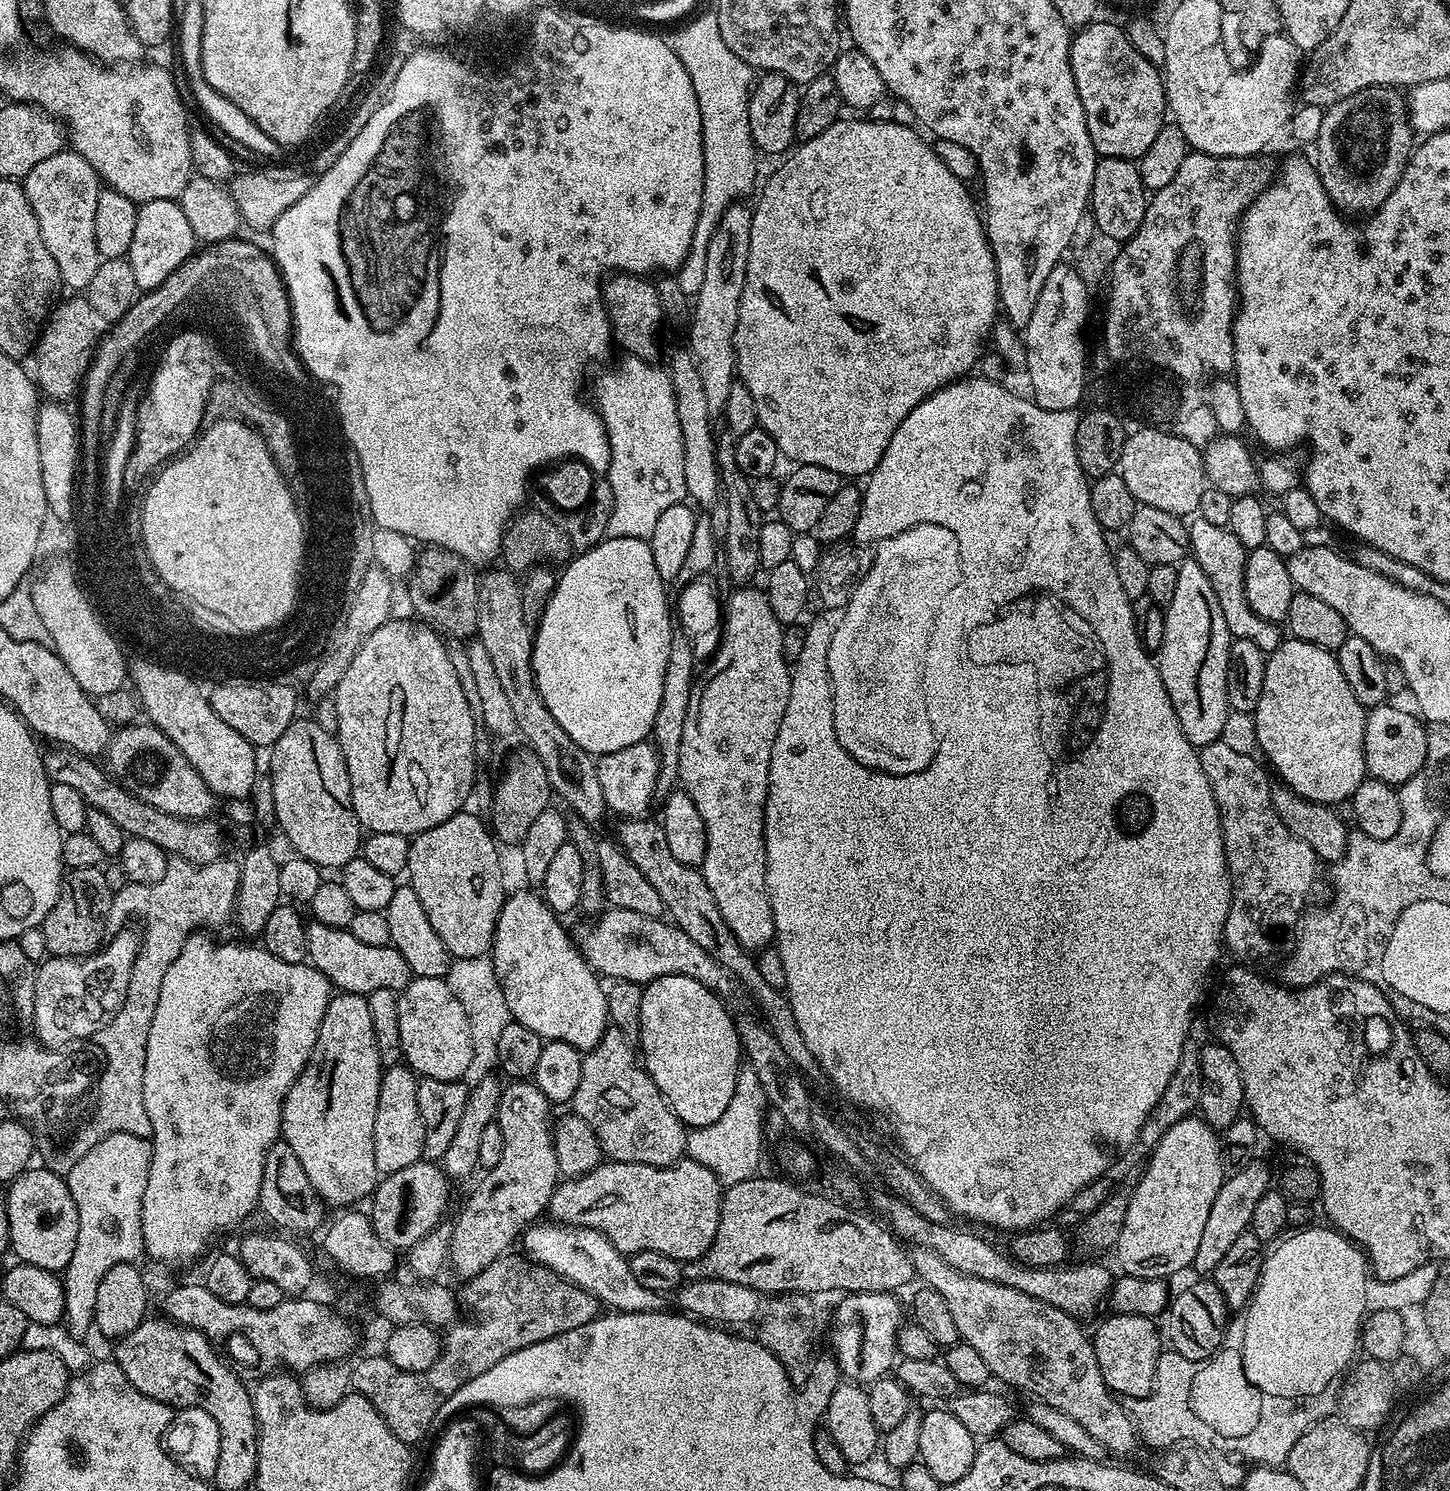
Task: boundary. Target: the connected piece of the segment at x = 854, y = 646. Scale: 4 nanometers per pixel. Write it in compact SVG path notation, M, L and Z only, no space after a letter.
M920 523L918 526L911 527L910 530L902 531L898 535L881 537L873 549L873 558L870 570L867 571L866 577L859 583L858 587L852 592L848 599L847 606L841 611L839 620L836 623L833 641L830 642L829 653L827 654L827 668L830 670L832 686L832 707L831 712L834 714L834 730L841 742L842 748L848 754L855 758L859 764L866 765L868 768L874 768L879 772L892 774L893 772L908 772L908 770L918 770L922 768L930 754L932 746L928 746L928 728L924 728L924 716L922 716L922 694L918 688L920 682L920 670L922 670L922 660L924 660L924 646L926 646L926 628L922 628L924 622L924 610L932 608L934 602L940 602L944 596L942 592L948 592L956 578L961 574L960 551L958 550L958 540L954 532L948 527L938 526L936 523Z

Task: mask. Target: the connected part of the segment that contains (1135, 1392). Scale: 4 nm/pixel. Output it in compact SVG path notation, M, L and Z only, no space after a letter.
M1108 1314L1108 1317L1101 1322L1096 1328L1096 1336L1091 1337L1094 1346L1094 1354L1098 1358L1098 1370L1102 1370L1102 1378L1106 1382L1106 1386L1110 1391L1116 1393L1117 1397L1125 1398L1129 1401L1143 1400L1153 1392L1156 1381L1156 1367L1158 1366L1158 1358L1162 1351L1160 1345L1160 1336L1162 1340L1162 1332L1156 1329L1157 1321L1150 1316L1131 1316L1130 1314Z

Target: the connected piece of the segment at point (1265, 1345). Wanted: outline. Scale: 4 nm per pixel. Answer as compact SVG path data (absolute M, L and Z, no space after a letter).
M1323 1226L1324 1228L1318 1227L1301 1228L1288 1234L1292 1236L1285 1235L1275 1245L1277 1248L1273 1252L1271 1249L1265 1255L1264 1265L1260 1271L1260 1280L1256 1283L1256 1293L1248 1301L1246 1311L1243 1313L1243 1315L1245 1314L1244 1340L1242 1339L1240 1350L1242 1357L1245 1358L1247 1363L1247 1376L1252 1376L1252 1380L1256 1380L1256 1384L1260 1384L1260 1388L1268 1388L1268 1392L1280 1392L1280 1397L1300 1396L1301 1393L1317 1392L1317 1389L1322 1388L1325 1382L1329 1380L1329 1377L1339 1377L1353 1363L1352 1355L1358 1352L1362 1324L1361 1317L1359 1315L1356 1317L1356 1310L1358 1311L1358 1293L1364 1289L1364 1284L1369 1278L1370 1265L1365 1253L1357 1245L1353 1244L1343 1231L1333 1230L1328 1226Z

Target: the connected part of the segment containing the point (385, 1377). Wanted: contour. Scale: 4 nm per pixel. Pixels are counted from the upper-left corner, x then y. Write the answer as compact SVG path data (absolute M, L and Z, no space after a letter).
M505 1254L490 1262L486 1270L474 1274L470 1279L463 1281L464 1296L462 1292L462 1304L468 1307L468 1312L472 1317L469 1320L463 1318L447 1325L442 1336L440 1346L440 1357L430 1366L421 1372L407 1372L398 1370L394 1362L390 1362L387 1356L377 1354L377 1356L364 1356L360 1361L352 1364L352 1386L359 1395L364 1396L376 1409L378 1414L394 1430L396 1437L403 1444L415 1446L420 1439L427 1437L432 1430L434 1414L442 1412L442 1402L454 1394L466 1382L478 1378L478 1374L486 1374L494 1362L502 1362L510 1354L522 1350L531 1344L546 1342L558 1334L566 1334L570 1330L578 1330L578 1326L586 1326L586 1322L596 1319L598 1315L598 1301L586 1290L582 1290L576 1285L571 1285L564 1290L564 1296L560 1292L562 1277L554 1270L550 1270L541 1264L535 1264L529 1260L527 1255L512 1256Z

